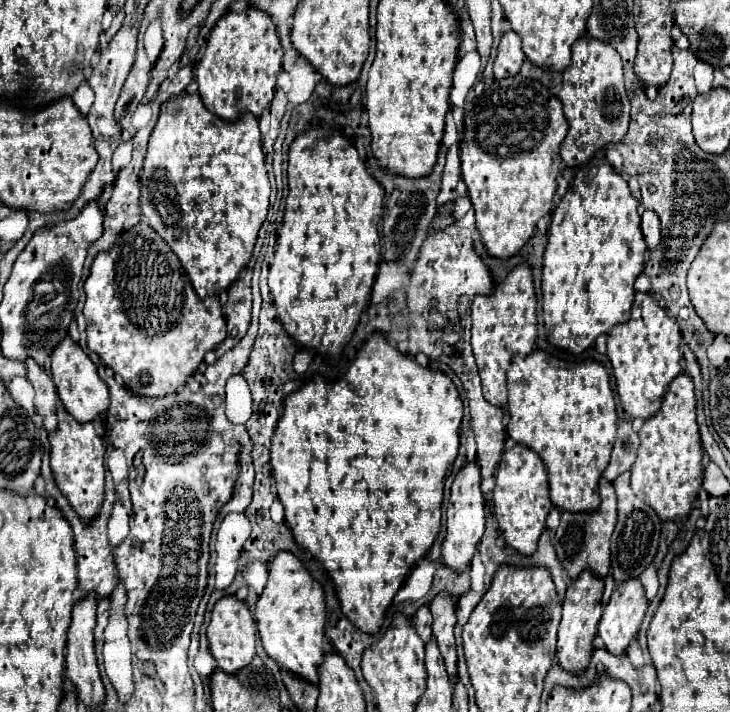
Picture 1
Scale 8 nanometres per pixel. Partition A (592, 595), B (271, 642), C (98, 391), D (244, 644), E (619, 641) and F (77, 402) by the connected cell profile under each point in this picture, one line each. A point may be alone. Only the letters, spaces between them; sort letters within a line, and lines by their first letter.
A
B
C F
D
E

